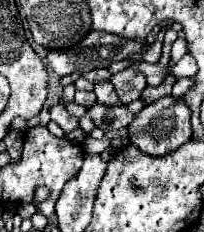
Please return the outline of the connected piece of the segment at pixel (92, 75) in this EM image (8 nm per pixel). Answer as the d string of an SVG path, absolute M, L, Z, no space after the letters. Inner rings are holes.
M98 68L89 72L85 72L82 74L82 76L92 83L97 83L101 81L109 81L112 74L107 68Z

